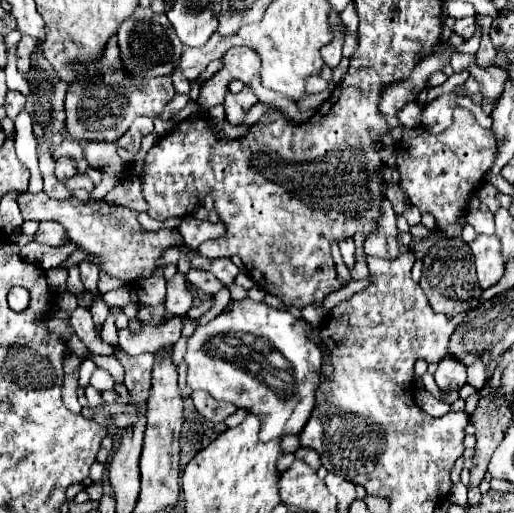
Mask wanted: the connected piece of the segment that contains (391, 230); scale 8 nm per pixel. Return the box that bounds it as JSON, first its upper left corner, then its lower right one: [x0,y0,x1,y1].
[363,200,399,258]

